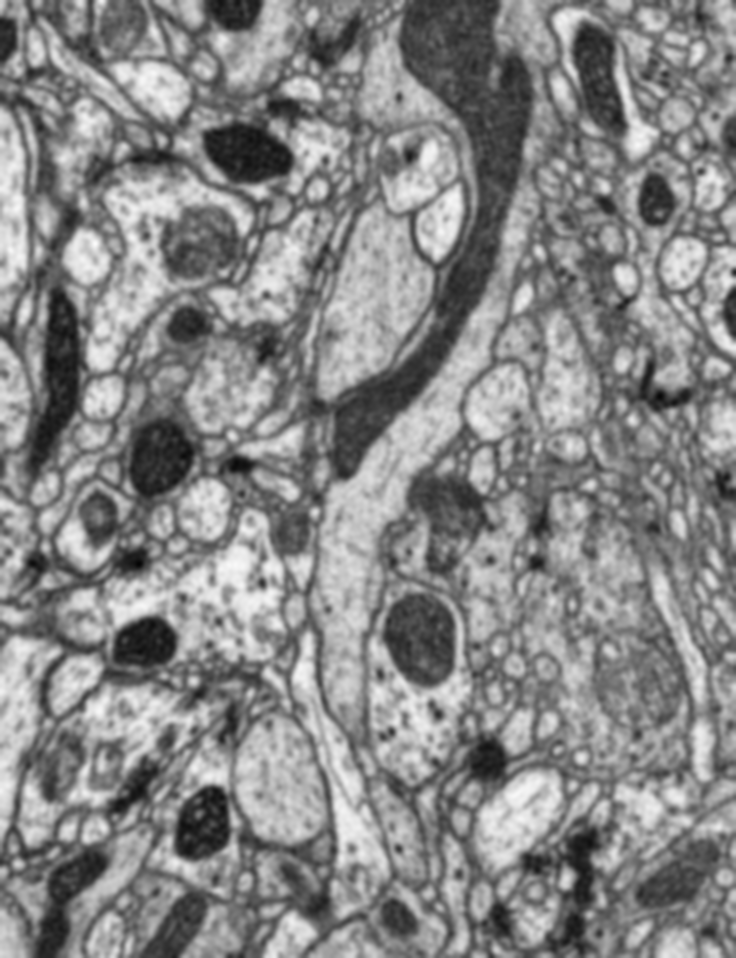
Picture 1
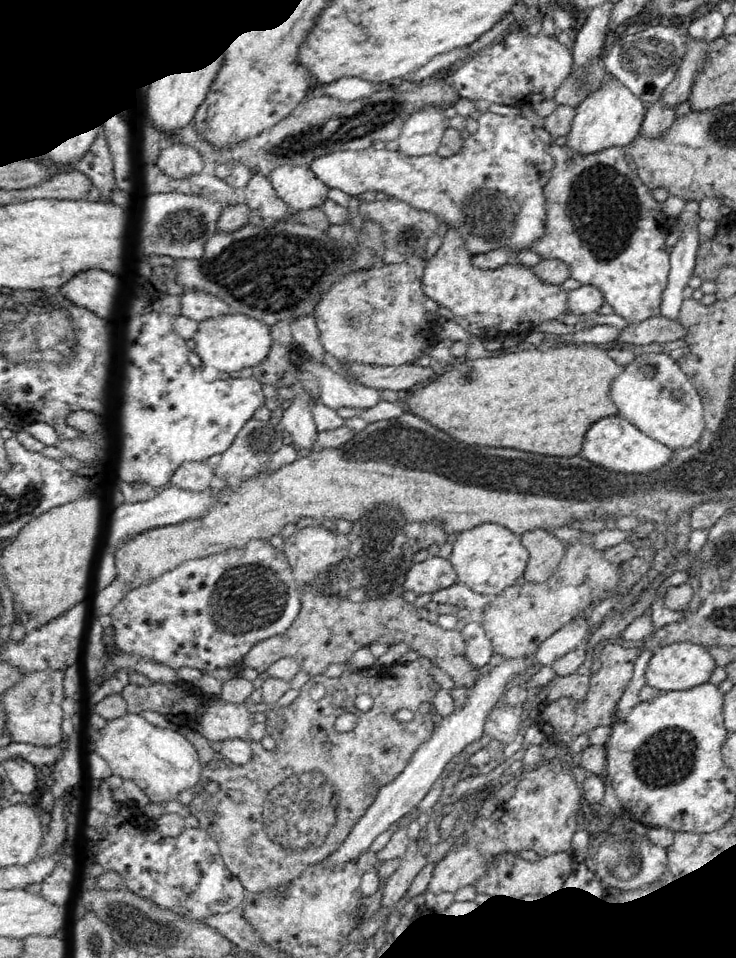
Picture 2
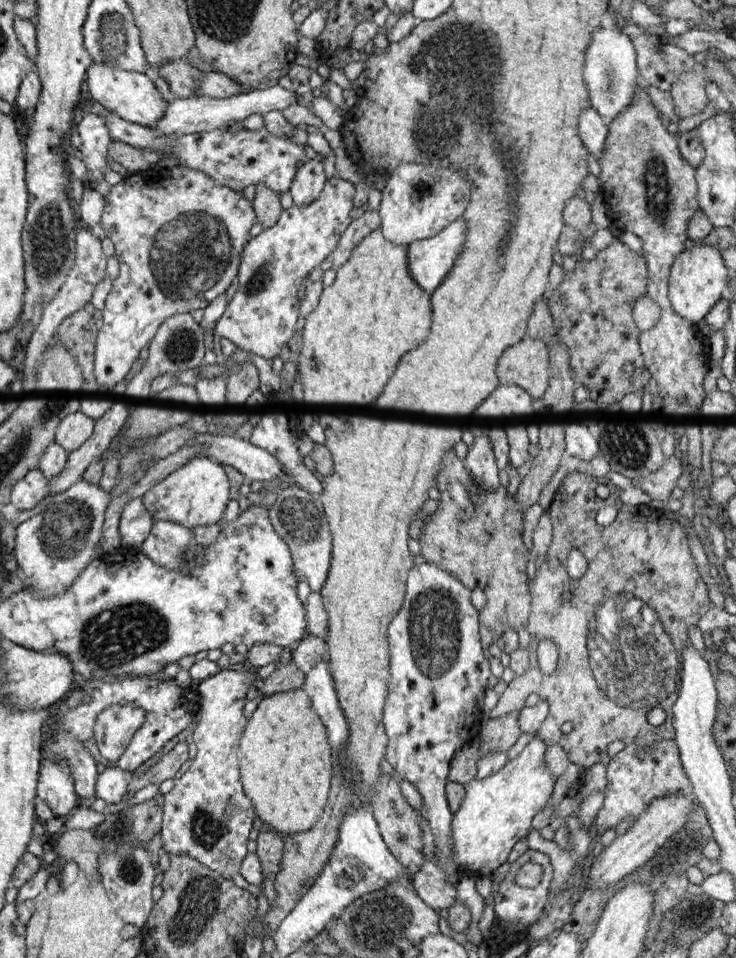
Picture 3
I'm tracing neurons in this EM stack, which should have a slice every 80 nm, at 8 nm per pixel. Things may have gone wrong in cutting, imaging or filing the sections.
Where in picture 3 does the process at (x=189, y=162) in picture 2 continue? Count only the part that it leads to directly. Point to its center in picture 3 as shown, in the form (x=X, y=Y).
(x=30, y=492)

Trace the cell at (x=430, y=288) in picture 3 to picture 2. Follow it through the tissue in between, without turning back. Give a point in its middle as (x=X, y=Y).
(x=613, y=444)

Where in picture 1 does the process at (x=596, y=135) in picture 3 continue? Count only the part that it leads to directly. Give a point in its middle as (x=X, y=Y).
(x=564, y=94)

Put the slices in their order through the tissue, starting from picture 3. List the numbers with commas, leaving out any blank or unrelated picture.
3, 1, 2

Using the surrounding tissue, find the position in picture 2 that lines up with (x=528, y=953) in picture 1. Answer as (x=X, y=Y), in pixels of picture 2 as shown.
(x=66, y=821)

